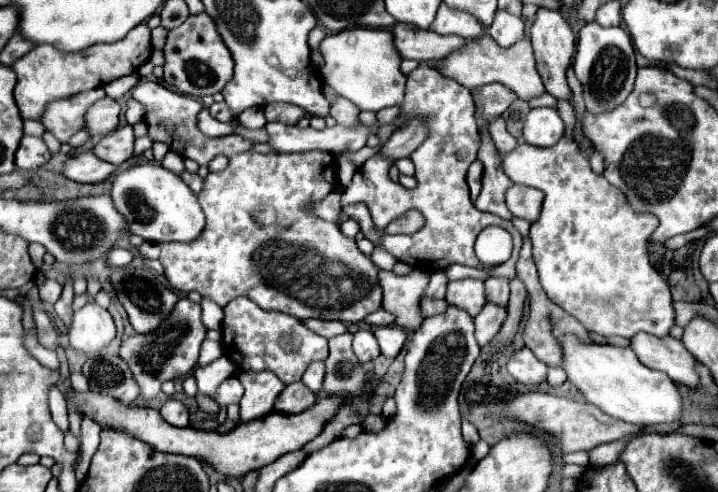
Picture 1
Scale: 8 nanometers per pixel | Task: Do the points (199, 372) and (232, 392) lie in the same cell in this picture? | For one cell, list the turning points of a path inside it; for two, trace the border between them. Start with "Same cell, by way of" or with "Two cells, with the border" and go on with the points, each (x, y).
Two cells, with the border (214, 399), (215, 394), (219, 389), (219, 386), (228, 377), (236, 375)

